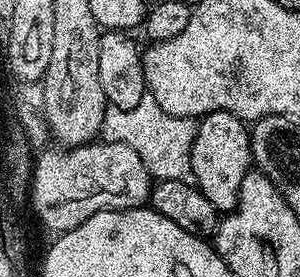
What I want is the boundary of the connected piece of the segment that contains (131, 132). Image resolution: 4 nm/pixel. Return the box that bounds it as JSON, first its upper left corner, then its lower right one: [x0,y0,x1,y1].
[101,95,198,182]

